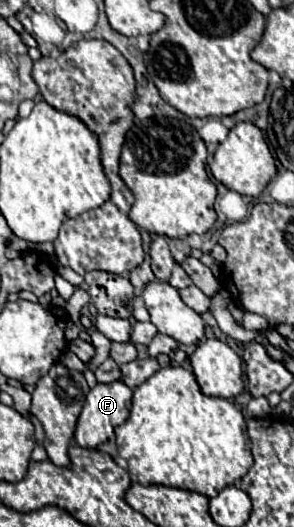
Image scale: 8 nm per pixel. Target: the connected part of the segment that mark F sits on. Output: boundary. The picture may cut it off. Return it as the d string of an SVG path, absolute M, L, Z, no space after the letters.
M121 380L111 382L111 384L97 384L85 398L85 406L79 414L77 420L77 428L75 428L75 436L73 440L81 446L81 448L97 448L103 442L115 440L115 426L123 424L129 418L129 410L131 410L131 388L125 386Z

